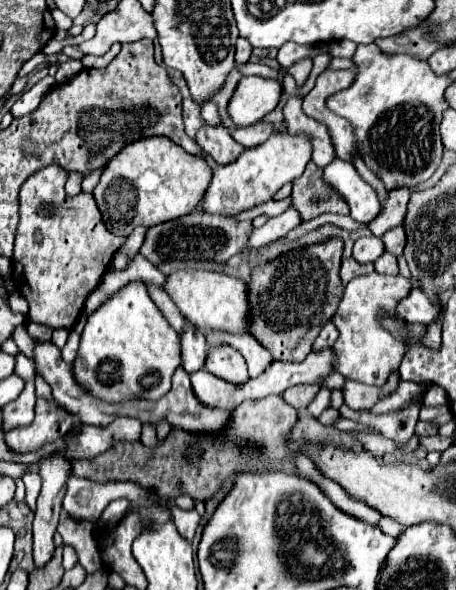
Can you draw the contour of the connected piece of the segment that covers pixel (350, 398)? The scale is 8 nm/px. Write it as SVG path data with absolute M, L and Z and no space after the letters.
M390 373L388 381L382 387L370 387L358 381L346 381L344 385L344 401L352 409L371 409L380 399L387 397L398 389L400 373Z

